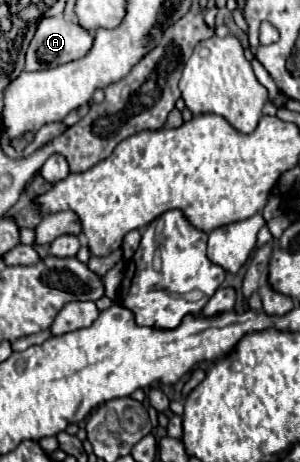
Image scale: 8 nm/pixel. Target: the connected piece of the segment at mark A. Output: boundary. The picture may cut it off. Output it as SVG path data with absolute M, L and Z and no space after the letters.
M45 17L39 21L35 37L27 49L27 71L51 69L75 61L89 53L93 37L75 21L63 17Z

